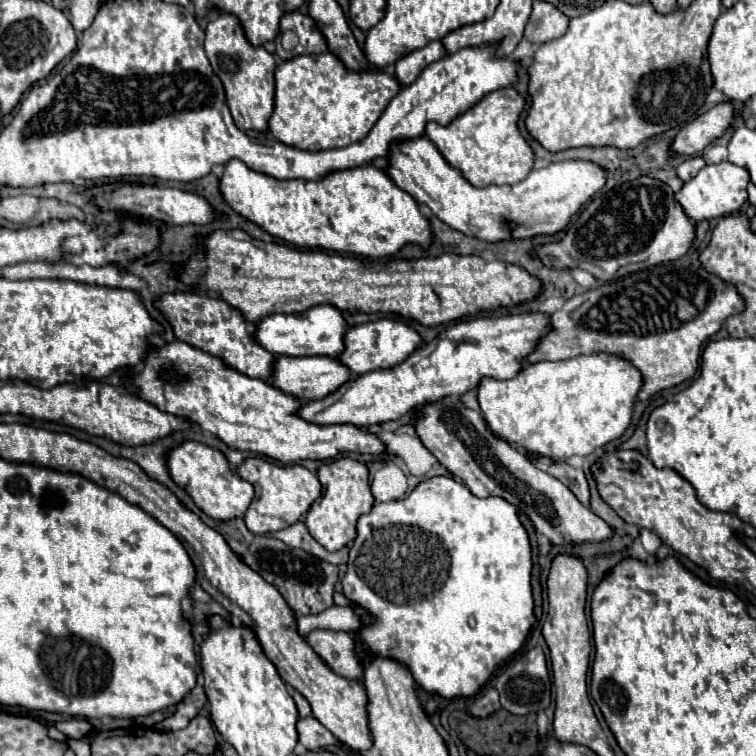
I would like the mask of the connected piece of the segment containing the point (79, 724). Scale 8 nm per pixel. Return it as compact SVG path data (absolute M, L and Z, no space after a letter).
M63 720L63 722L57 722L55 726L69 738L77 738L77 740L87 736L91 730L91 724L87 720Z

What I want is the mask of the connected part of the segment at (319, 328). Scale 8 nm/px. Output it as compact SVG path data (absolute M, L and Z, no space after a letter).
M331 304L309 308L301 314L271 314L259 322L257 338L269 352L277 356L339 356L345 350L347 320L343 312Z

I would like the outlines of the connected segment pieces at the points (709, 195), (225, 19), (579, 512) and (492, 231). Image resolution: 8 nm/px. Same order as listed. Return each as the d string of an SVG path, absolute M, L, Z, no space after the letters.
M723 160L719 164L707 164L703 170L699 170L699 174L685 182L683 188L675 194L679 204L683 206L685 214L693 220L693 222L701 222L701 220L711 220L711 218L719 218L719 216L727 216L733 212L739 212L743 208L743 204L747 202L747 184L749 184L749 172L743 166L737 166L729 160Z
M219 14L205 30L205 52L211 60L215 74L221 78L231 108L233 120L239 130L255 130L261 134L269 132L269 118L275 108L275 58L265 48L255 48L247 42L239 20L231 14Z
M447 396L435 404L419 408L419 418L415 420L417 436L425 448L437 456L437 460L459 480L463 480L469 490L479 498L499 496L523 510L537 532L547 536L551 544L583 544L583 542L605 542L613 536L611 526L595 516L591 508L583 506L577 496L557 478L539 470L529 462L521 450L513 448L509 442L493 434L487 422L473 410L469 410L459 398Z
M421 136L415 140L407 140L407 144L391 144L389 150L389 168L387 174L393 178L393 182L409 192L419 204L427 204L427 208L445 224L449 224L451 228L467 234L467 236L475 236L479 240L485 242L501 242L501 240L525 240L525 238L535 238L535 236L553 236L557 232L561 232L569 220L605 186L607 182L607 168L603 168L597 162L591 160L563 160L563 162L555 162L547 168L541 170L531 170L531 174L511 186L485 186L485 188L475 188L471 186L463 174L459 170L455 170L453 166L449 166L447 160L443 160L441 152L437 150L437 146Z

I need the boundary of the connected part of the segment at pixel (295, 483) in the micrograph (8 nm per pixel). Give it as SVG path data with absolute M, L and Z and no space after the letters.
M249 456L239 466L239 476L251 484L255 484L255 500L245 514L245 524L255 534L267 534L283 530L299 520L309 512L311 504L321 496L321 482L317 474L309 472L301 464L279 466L259 456Z

